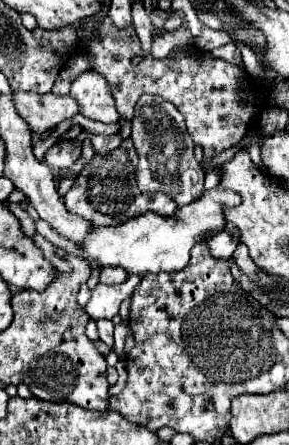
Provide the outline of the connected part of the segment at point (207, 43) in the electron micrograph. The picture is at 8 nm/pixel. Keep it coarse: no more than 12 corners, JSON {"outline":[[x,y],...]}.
{"outline":[[203,27],[195,45],[201,51],[233,43],[227,31]]}

